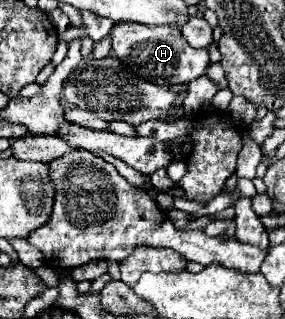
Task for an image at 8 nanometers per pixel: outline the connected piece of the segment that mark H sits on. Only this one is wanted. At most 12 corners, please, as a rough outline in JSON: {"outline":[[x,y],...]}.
{"outline":[[112,27],[112,49],[156,85],[206,75],[210,57],[180,29]]}

